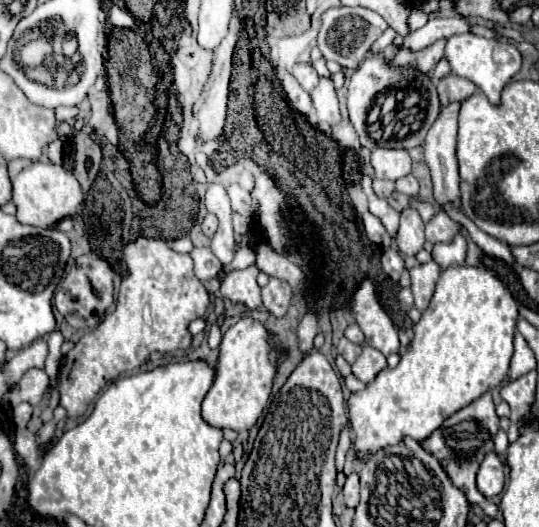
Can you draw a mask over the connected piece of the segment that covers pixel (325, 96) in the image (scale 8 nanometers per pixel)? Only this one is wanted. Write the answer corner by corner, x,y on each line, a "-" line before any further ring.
320,78
320,84
316,86
316,90
310,96
312,96
314,108
316,108
318,120
324,120
330,126
334,126
334,124
340,122
338,98
336,98
336,88
334,88
332,80

